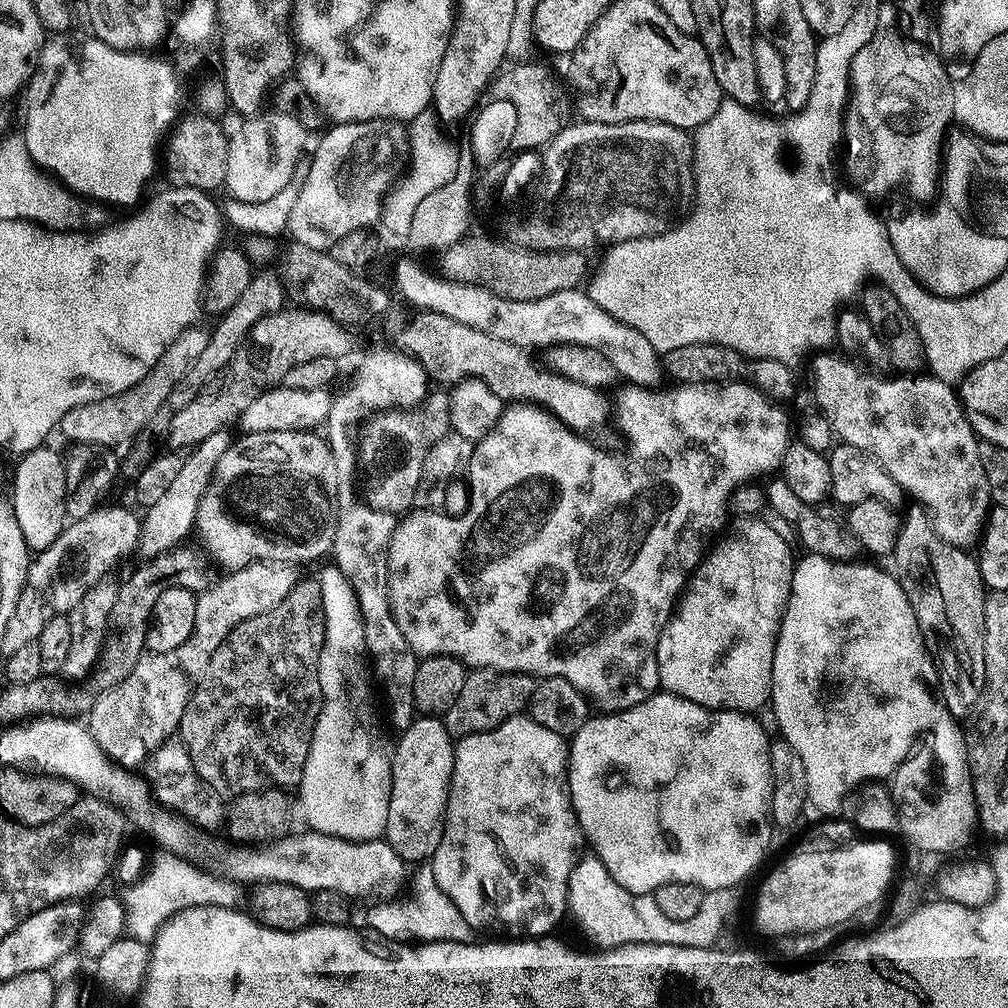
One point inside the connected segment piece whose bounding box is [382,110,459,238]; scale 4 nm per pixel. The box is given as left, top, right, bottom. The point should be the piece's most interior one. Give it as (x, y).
(433, 160)

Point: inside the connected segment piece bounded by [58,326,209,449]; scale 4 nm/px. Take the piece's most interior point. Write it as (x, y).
(110, 421)

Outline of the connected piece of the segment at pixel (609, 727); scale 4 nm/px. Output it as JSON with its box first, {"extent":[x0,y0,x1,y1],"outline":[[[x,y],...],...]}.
{"extent":[568,690,773,895],"outline":[[[658,690],[650,698],[646,698],[646,702],[638,702],[638,706],[630,706],[621,712],[609,712],[607,714],[589,715],[588,721],[574,733],[570,738],[568,746],[568,793],[572,799],[572,809],[576,811],[576,817],[580,823],[580,831],[583,839],[592,843],[591,851],[601,860],[606,870],[610,872],[610,877],[618,882],[618,885],[625,887],[626,890],[636,895],[646,895],[658,890],[658,886],[666,886],[666,882],[690,882],[694,886],[705,890],[718,887],[734,887],[743,885],[747,876],[759,866],[764,860],[764,855],[768,852],[768,843],[772,840],[773,825],[770,823],[770,805],[772,802],[772,767],[770,766],[770,736],[764,733],[762,725],[756,721],[755,715],[746,712],[725,712],[714,708],[703,708],[694,702],[690,702],[686,698],[678,698],[674,694]]]}

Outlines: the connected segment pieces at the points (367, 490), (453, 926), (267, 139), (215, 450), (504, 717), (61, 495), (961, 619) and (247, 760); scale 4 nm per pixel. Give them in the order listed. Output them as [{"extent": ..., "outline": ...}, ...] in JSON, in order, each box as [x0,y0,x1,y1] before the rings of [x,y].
[{"extent":[354,390,450,513],"outline":[[[444,390],[429,391],[424,401],[418,405],[418,410],[405,410],[403,408],[380,410],[369,415],[364,423],[359,425],[359,428],[361,427],[360,440],[358,436],[358,447],[354,452],[359,495],[364,503],[371,506],[375,512],[407,513],[416,503],[418,478],[422,478],[422,462],[426,462],[426,454],[430,454],[430,446],[434,446],[434,442],[447,436],[450,431],[448,392]]]},{"extent":[366,862,476,943],"outline":[[[430,862],[419,863],[410,882],[410,890],[406,896],[392,902],[384,902],[372,907],[366,920],[373,933],[383,939],[396,940],[400,943],[428,943],[430,941],[452,941],[471,943],[476,931],[462,917],[458,906],[442,893],[434,877],[433,866]]]},{"extent":[224,110,309,202],"outline":[[[261,110],[255,116],[239,121],[240,129],[228,137],[226,178],[224,188],[227,195],[244,202],[266,202],[278,194],[287,184],[293,183],[292,175],[304,156],[308,144],[309,129],[298,122],[289,112]]]},{"extent":[138,430,233,561],"outline":[[[224,430],[215,432],[201,444],[195,445],[184,456],[182,470],[175,476],[174,483],[166,489],[166,494],[162,494],[162,498],[158,498],[158,502],[154,502],[154,506],[150,506],[143,513],[138,552],[144,555],[145,561],[155,559],[163,552],[173,551],[179,540],[187,538],[188,532],[190,536],[196,520],[198,502],[212,477],[214,466],[218,464],[218,458],[226,454],[226,450],[233,442],[233,437],[227,434],[228,432]]]},{"extent":[442,668,537,738],"outline":[[[491,668],[469,671],[454,706],[442,717],[446,730],[453,738],[494,730],[527,709],[536,686],[537,681],[523,672],[493,672]]]},{"extent":[10,446,66,553],"outline":[[[41,446],[23,453],[17,459],[20,461],[17,462],[16,473],[12,476],[10,499],[14,510],[14,518],[18,518],[18,527],[22,530],[22,538],[28,549],[33,553],[46,550],[46,546],[50,546],[50,542],[54,542],[54,538],[58,538],[58,534],[62,534],[66,523],[66,470],[64,469],[64,457],[59,451],[56,453],[54,449],[48,447]]]},{"extent":[928,544,986,682],"outline":[[[945,544],[942,550],[928,552],[930,567],[933,569],[934,582],[941,593],[942,603],[945,607],[946,620],[950,633],[951,647],[959,660],[960,670],[965,672],[976,682],[983,681],[985,656],[985,614],[984,597],[986,589],[980,574],[977,559],[965,549]]]},{"extent":[178,579,324,798],"outline":[[[297,579],[296,585],[266,614],[246,618],[214,650],[210,666],[200,676],[190,702],[180,719],[178,740],[189,754],[191,771],[209,784],[221,798],[262,792],[279,786],[285,790],[297,787],[304,773],[314,726],[324,699],[318,678],[318,662],[324,645],[324,607],[319,579]]]}]

